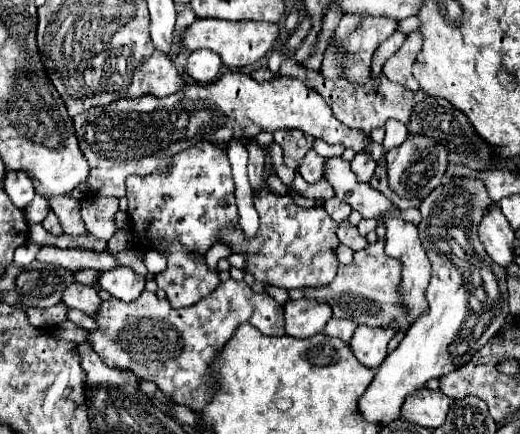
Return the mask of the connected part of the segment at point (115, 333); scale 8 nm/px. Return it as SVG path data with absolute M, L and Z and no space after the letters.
M232 278L224 281L209 298L187 308L171 308L167 300L161 300L157 294L145 290L133 302L121 302L115 298L101 302L93 318L95 318L97 330L89 332L89 344L107 366L133 372L141 380L151 380L165 396L173 398L179 404L189 406L191 410L201 410L201 406L209 402L211 398L209 366L217 354L217 348L221 350L221 346L225 346L225 342L233 336L233 332L241 322L253 324L257 330L261 330L267 336L285 334L283 306L277 304L267 292L257 294L244 281L235 281Z

